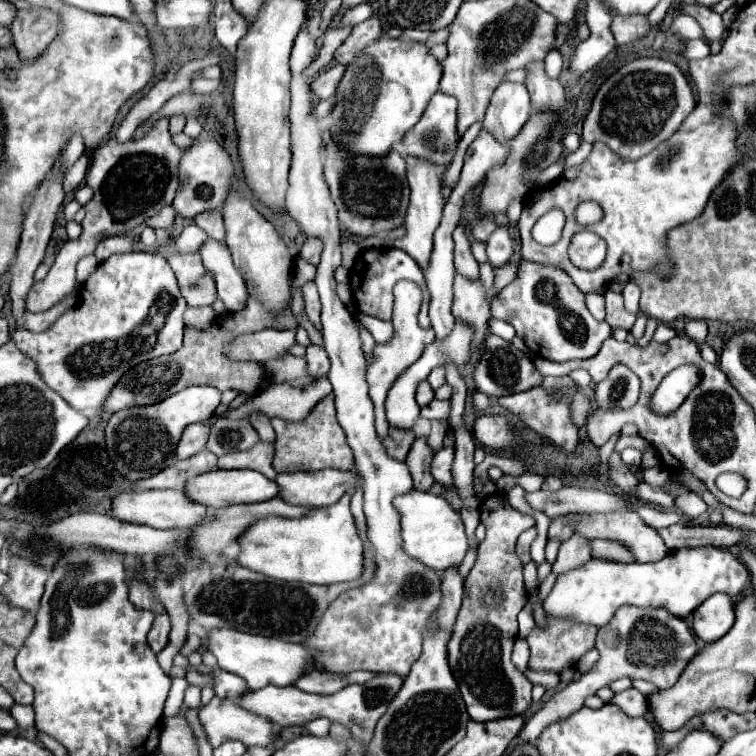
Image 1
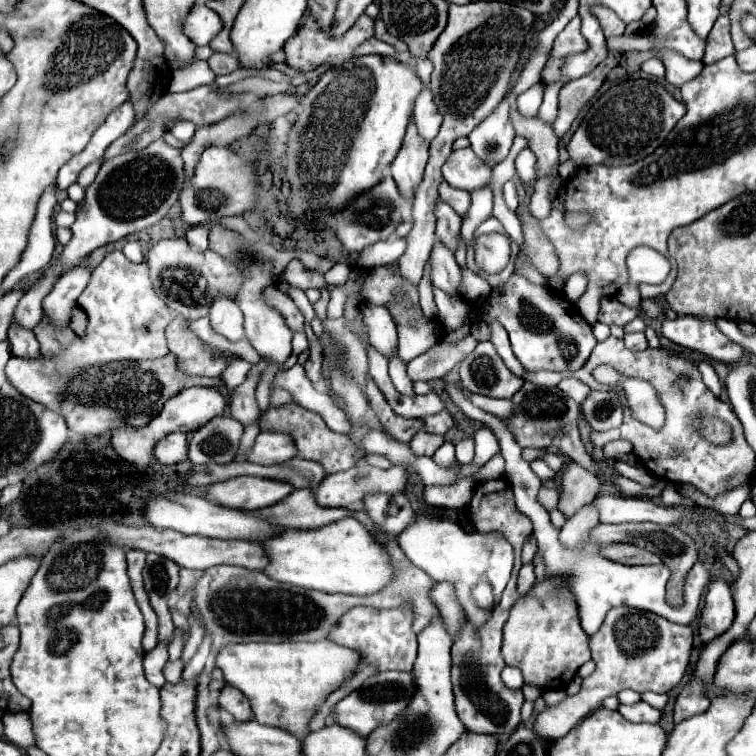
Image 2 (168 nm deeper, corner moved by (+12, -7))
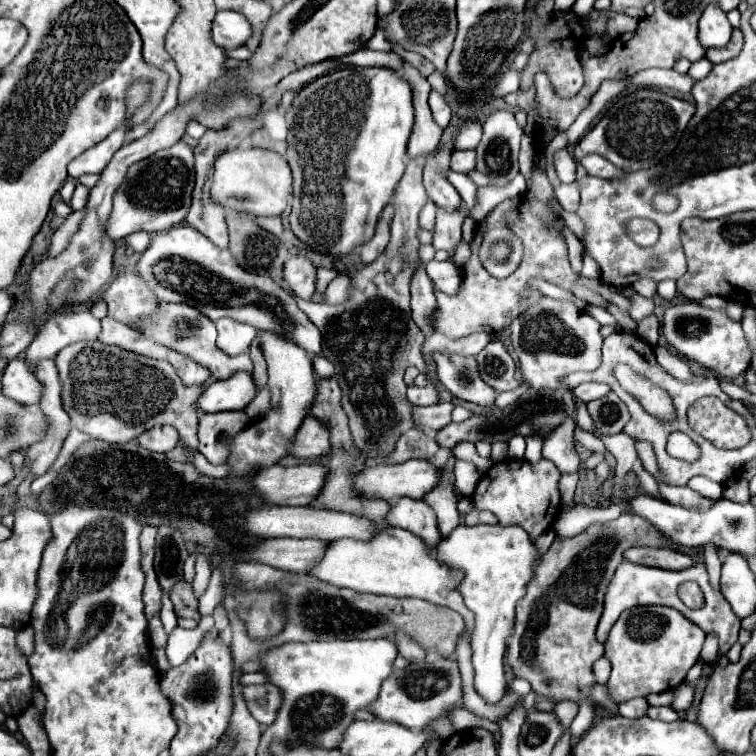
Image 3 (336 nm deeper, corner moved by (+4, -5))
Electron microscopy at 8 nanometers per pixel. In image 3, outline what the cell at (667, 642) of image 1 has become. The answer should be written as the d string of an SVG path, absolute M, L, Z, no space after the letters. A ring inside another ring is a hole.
M638 606L624 610L604 644L604 656L612 662L612 674L608 680L610 696L616 702L626 702L636 696L678 688L684 682L686 672L698 662L704 638L704 630L676 608Z

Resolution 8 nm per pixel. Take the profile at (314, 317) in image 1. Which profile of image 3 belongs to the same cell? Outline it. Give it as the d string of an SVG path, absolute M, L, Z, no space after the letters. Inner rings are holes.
M174 226L154 234L148 250L136 264L142 280L162 302L182 302L198 308L210 320L224 316L254 326L258 332L272 332L302 346L310 356L322 352L320 330L300 312L292 294L280 288L268 276L256 276L242 270L228 250L214 246L192 226Z

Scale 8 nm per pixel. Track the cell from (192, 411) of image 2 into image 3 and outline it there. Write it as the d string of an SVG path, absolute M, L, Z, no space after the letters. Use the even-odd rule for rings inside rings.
M236 372L226 380L212 382L198 398L198 408L204 412L244 410L256 396L250 372Z

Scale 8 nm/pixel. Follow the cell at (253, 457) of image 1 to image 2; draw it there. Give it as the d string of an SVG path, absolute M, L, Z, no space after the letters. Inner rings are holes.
M260 432L254 440L254 446L244 454L246 462L254 462L262 466L280 464L290 460L292 456L296 456L296 450L290 436L276 432Z

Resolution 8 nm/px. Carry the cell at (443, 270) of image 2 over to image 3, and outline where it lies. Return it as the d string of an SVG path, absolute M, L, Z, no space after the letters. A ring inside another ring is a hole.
M438 208L438 212L436 212L434 248L436 250L446 250L450 254L450 260L452 260L454 246L462 238L462 222L464 222L466 214L468 214L466 208L460 208L460 210L444 210L444 208Z

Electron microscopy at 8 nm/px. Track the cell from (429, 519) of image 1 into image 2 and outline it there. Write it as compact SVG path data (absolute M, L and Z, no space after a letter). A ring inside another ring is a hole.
M418 512L412 526L406 526L398 534L396 540L398 540L398 546L402 548L402 552L406 554L406 558L414 566L422 568L434 582L448 580L452 586L456 586L454 590L456 590L458 602L474 626L480 626L486 622L490 612L482 610L474 604L472 588L478 582L490 582L494 588L496 602L500 600L502 590L506 588L506 584L510 580L512 560L514 560L512 546L508 546L506 540L498 538L496 534L480 534L480 532L466 534L458 522L452 522L452 520L446 520L440 516L432 516L428 512Z

